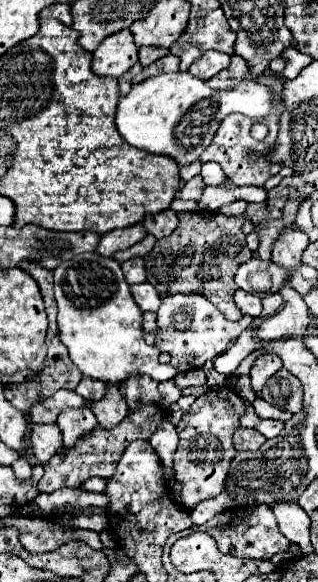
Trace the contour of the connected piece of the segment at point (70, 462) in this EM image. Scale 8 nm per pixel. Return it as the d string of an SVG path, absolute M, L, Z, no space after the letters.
M139 404L133 412L125 416L125 420L121 420L121 424L109 430L97 426L93 432L81 436L81 440L77 440L73 448L63 448L61 452L57 452L57 456L53 456L53 460L49 460L49 464L45 464L45 474L37 484L39 492L55 492L57 488L79 488L79 484L83 484L91 476L101 476L101 478L113 476L123 450L133 440L139 440L139 438L149 440L163 416L165 416L165 410L161 406Z

